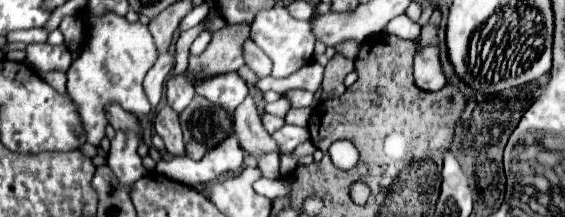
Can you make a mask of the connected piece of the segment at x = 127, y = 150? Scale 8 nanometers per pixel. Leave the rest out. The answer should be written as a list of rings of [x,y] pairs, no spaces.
[[[115,132],[115,138],[111,140],[111,150],[107,164],[123,184],[133,184],[141,176],[147,174],[147,170],[141,164],[141,158],[137,154],[137,146],[141,144],[141,134],[131,132]]]

